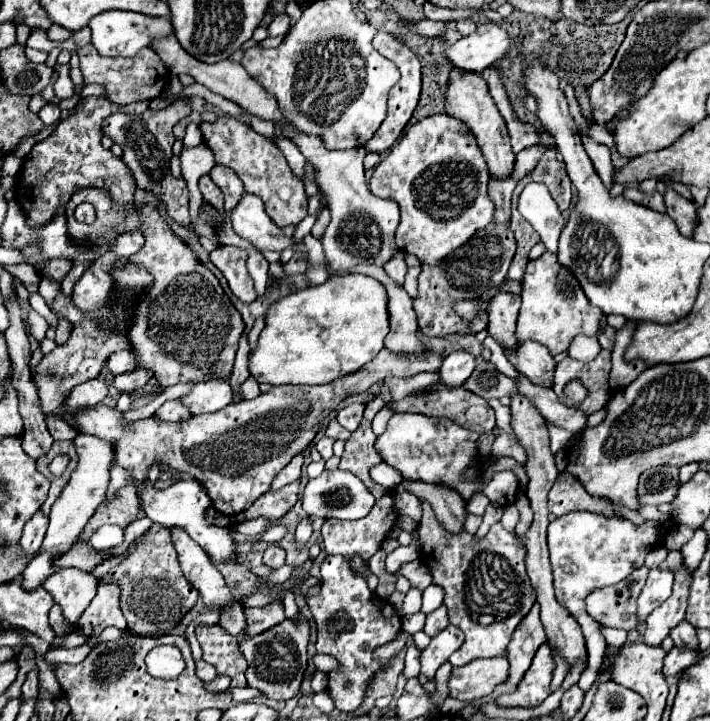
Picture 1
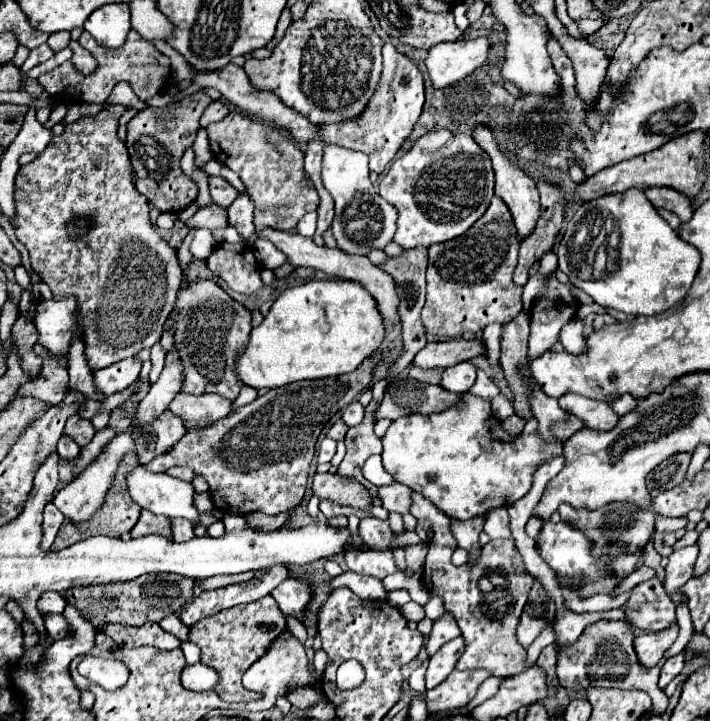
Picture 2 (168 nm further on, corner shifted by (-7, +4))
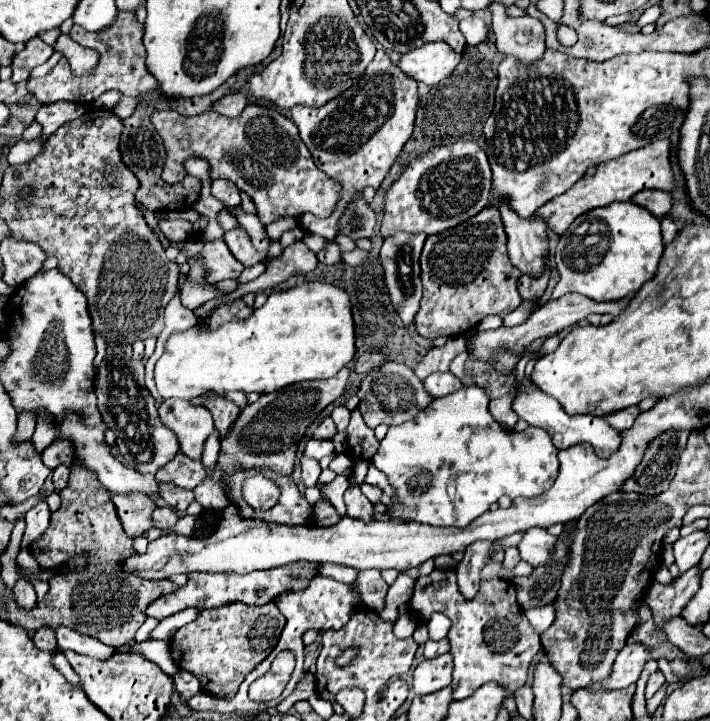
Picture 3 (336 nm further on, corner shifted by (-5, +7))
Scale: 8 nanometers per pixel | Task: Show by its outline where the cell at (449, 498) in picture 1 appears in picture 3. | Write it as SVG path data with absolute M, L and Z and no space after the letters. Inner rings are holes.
M491 542L471 544L465 550L465 556L463 556L463 560L459 562L459 566L455 570L459 592L465 596L465 600L473 600L477 590L479 590L479 572L489 562L489 558L487 558L489 546L491 546Z

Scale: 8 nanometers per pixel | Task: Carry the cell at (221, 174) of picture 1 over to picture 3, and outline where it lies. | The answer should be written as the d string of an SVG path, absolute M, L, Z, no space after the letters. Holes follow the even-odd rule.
M243 228L225 232L223 240L225 240L225 244L229 246L229 250L233 252L233 256L235 256L245 268L255 266L255 264L259 264L259 262L265 262L265 258L267 258L265 252L259 252L259 250L253 248L253 244L251 244L251 240L249 240L249 236L247 236L247 232L245 232Z

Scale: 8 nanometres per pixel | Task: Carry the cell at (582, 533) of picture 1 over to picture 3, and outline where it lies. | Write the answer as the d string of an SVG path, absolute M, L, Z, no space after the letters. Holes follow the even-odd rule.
M529 528L521 542L517 544L521 560L525 560L531 566L541 566L545 560L549 560L549 552L553 550L553 544L557 542L555 536L551 536L545 528Z

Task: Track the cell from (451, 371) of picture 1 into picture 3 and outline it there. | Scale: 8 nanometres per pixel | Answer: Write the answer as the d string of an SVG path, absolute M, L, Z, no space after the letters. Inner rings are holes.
M435 372L423 380L423 386L429 392L429 396L441 398L441 396L447 396L451 392L457 392L463 384L451 372Z

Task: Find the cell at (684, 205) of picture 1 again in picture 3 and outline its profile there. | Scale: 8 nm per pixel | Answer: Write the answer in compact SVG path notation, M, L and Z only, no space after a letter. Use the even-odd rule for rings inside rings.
M641 190L631 198L631 202L643 206L657 218L663 218L671 210L671 196L663 190Z

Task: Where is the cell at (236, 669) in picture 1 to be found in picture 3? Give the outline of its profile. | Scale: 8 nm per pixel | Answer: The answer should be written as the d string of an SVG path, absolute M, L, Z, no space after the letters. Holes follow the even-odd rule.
M241 602L203 610L191 624L179 628L171 638L171 658L201 682L201 692L217 698L233 698L245 676L261 664L277 646L285 616L275 602L265 606L245 606Z

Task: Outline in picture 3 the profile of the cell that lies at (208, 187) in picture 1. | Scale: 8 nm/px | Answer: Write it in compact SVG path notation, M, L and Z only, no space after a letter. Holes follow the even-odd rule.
M213 180L211 184L211 192L217 200L221 200L225 206L239 206L241 204L241 196L239 190L233 182L229 180Z

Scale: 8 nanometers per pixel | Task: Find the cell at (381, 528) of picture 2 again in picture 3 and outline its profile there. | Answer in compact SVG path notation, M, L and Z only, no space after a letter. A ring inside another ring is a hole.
M351 486L345 492L345 504L347 504L347 516L349 518L357 518L357 520L365 520L369 522L373 516L373 504L363 496L363 492L359 490L359 486Z

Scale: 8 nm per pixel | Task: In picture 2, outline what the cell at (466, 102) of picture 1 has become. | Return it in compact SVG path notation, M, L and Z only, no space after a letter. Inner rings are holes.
M479 123L479 125L473 127L471 135L479 143L479 147L491 157L493 171L495 171L495 195L499 195L507 203L507 207L513 215L515 227L517 227L517 235L519 235L519 239L523 239L523 235L531 229L531 223L535 223L535 219L539 217L539 191L537 191L533 179L521 167L511 163L511 159L499 149L497 139L495 139L495 129Z

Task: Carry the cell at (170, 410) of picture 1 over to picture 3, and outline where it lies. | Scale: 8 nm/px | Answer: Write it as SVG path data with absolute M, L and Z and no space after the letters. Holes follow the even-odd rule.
M107 342L107 356L99 364L95 378L95 394L101 418L115 432L117 448L125 464L141 474L155 474L159 468L175 458L179 448L173 432L169 432L169 428L161 424L157 416L157 406L153 398L147 396L147 388L139 384L139 376L143 374L143 362L131 358L131 344Z

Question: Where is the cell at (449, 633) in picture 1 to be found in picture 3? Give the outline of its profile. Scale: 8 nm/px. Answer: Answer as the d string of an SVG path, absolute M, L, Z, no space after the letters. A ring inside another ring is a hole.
M443 654L441 658L423 660L415 672L413 672L413 690L417 696L439 692L441 688L447 688L451 684L451 672L453 672L453 656Z

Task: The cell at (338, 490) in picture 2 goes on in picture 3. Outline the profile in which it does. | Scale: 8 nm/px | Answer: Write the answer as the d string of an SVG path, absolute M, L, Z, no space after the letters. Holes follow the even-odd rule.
M303 456L301 458L301 470L303 470L303 482L305 482L305 486L317 486L317 478L321 474L319 462L313 460L313 458Z

